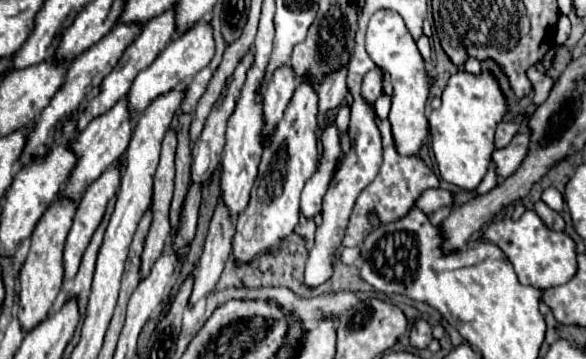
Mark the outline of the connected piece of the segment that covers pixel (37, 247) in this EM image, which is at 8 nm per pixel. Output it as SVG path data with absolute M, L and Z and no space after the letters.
M57 200L53 206L41 216L37 222L33 234L31 234L31 248L27 254L27 260L19 272L19 306L17 306L17 318L21 324L23 332L33 330L39 322L47 318L47 312L57 298L63 282L63 246L65 246L65 236L69 232L69 224L73 222L73 212L77 204L71 200Z

